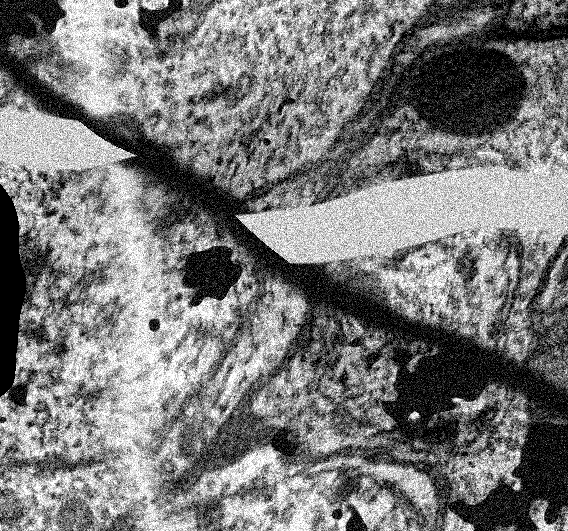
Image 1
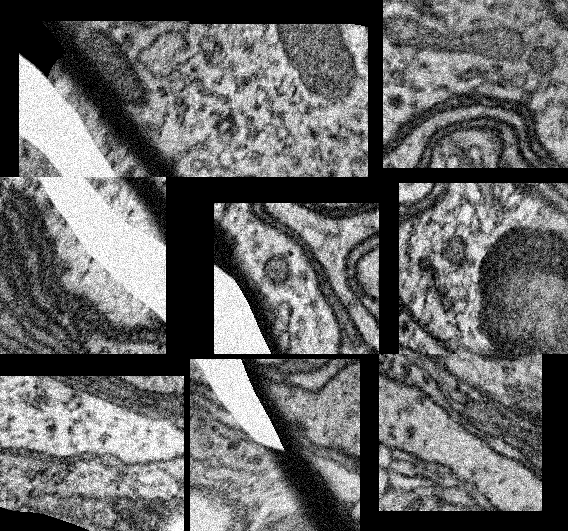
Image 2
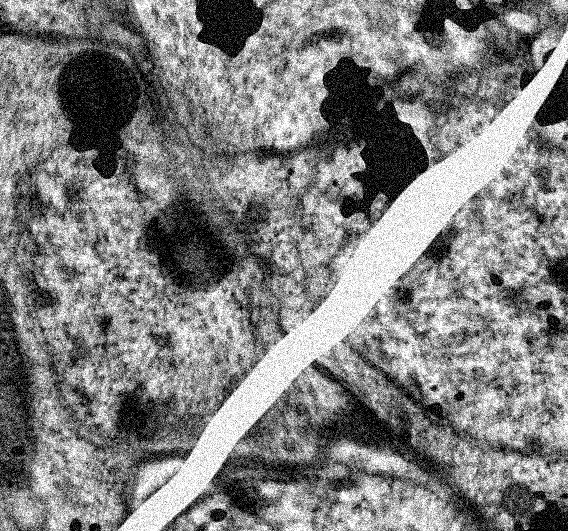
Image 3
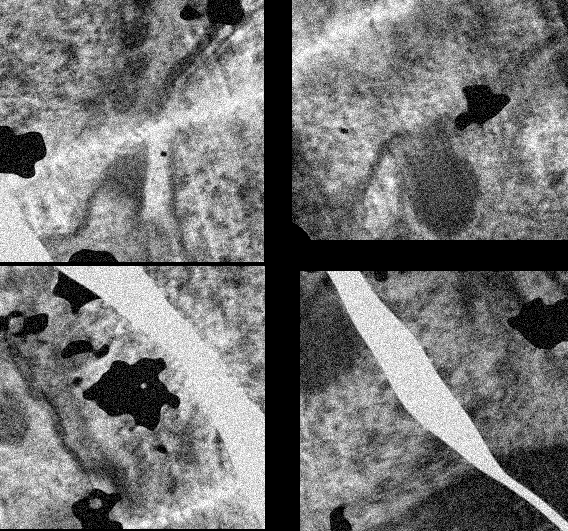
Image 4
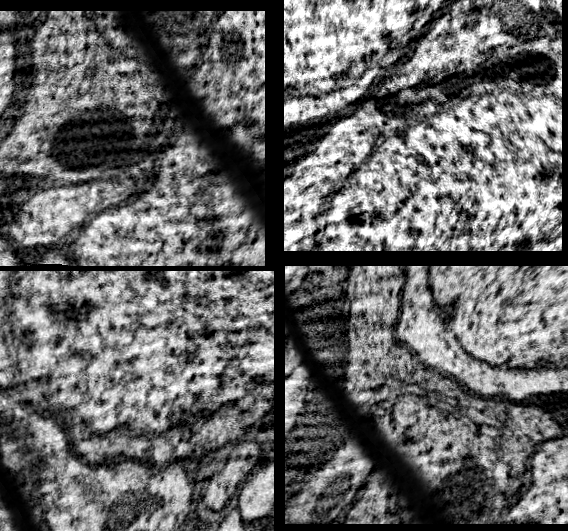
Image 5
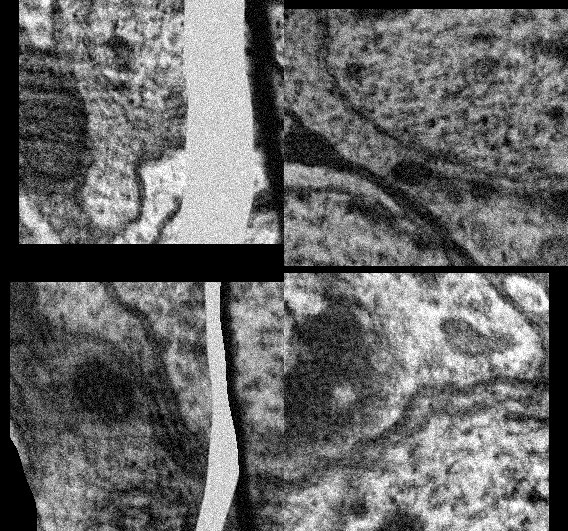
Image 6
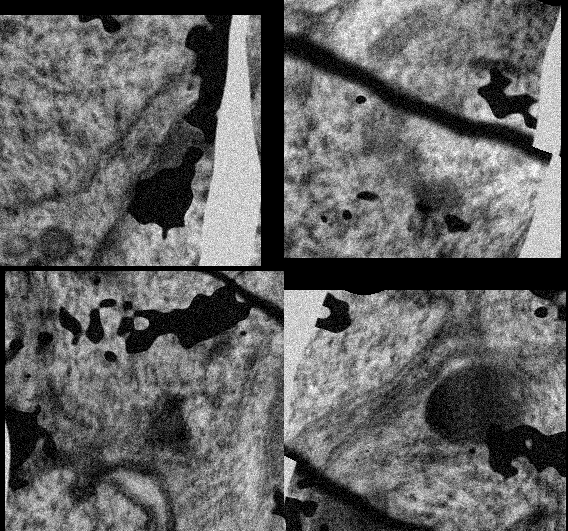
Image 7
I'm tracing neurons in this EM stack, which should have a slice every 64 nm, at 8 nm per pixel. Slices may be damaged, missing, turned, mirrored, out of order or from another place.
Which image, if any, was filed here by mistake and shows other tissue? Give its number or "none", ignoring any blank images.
2

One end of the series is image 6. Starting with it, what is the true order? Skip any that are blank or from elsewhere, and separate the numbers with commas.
6, 5, 4, 1, 3, 7

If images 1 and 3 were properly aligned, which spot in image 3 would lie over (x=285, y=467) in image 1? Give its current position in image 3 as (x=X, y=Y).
(x=316, y=466)

